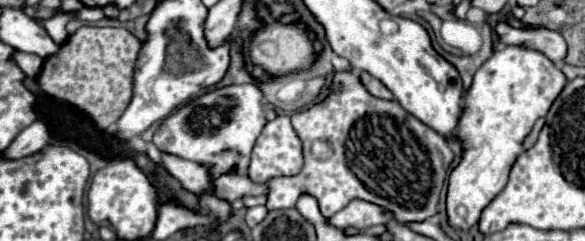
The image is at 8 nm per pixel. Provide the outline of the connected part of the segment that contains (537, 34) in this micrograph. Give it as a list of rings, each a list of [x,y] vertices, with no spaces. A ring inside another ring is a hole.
[[[507,23],[497,25],[497,33],[501,37],[501,43],[507,45],[527,45],[531,49],[537,49],[545,53],[551,61],[561,63],[567,57],[567,43],[561,33],[549,31],[549,29],[515,29]]]

